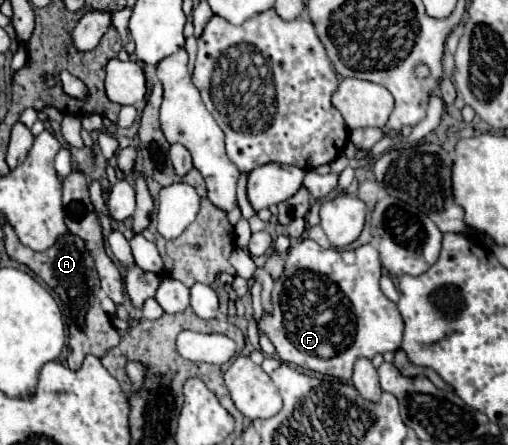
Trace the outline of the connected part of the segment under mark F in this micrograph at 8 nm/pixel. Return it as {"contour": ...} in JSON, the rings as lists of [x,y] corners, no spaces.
{"contour":[[[302,238],[288,250],[284,274],[278,280],[274,280],[272,312],[262,314],[258,328],[262,334],[270,338],[282,362],[348,382],[352,378],[352,368],[356,360],[360,358],[372,360],[376,354],[396,352],[402,342],[404,322],[396,304],[388,300],[380,290],[380,276],[382,276],[382,266],[374,244],[364,244],[356,250],[338,250],[338,248],[326,250],[318,246],[314,240]]]}

